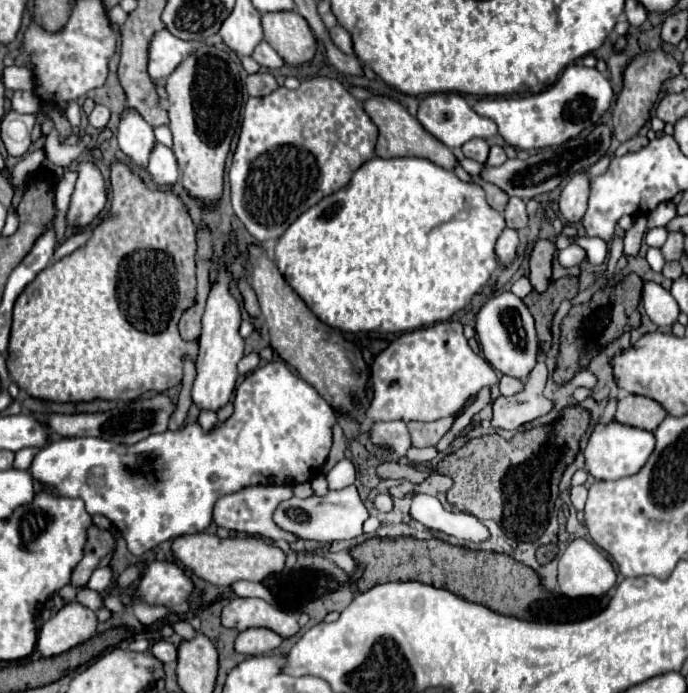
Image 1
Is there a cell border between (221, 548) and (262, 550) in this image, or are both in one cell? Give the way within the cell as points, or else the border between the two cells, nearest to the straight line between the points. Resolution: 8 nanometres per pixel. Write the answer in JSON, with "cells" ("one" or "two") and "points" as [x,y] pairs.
{"cells":"one","points":[[241,547]]}

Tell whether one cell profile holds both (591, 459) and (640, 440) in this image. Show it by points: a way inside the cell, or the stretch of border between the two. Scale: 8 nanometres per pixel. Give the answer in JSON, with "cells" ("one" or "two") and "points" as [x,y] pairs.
{"cells":"one","points":[[605,452]]}

